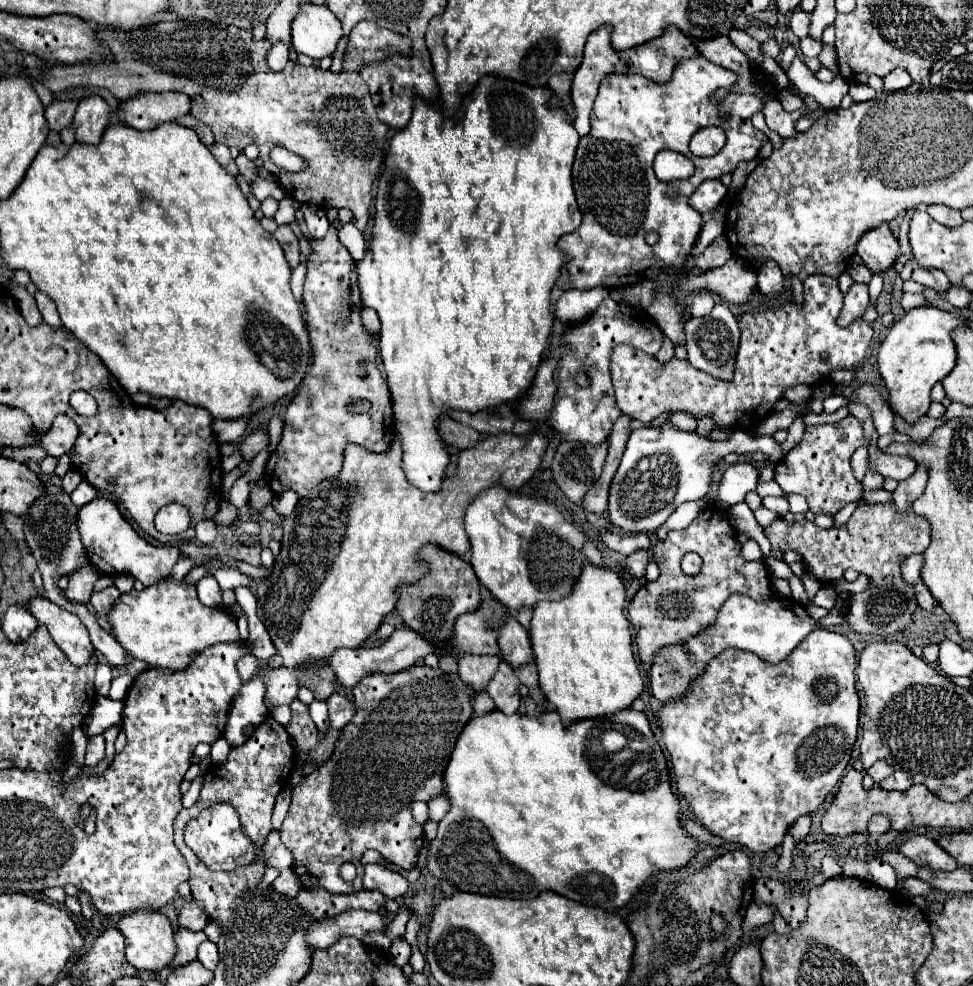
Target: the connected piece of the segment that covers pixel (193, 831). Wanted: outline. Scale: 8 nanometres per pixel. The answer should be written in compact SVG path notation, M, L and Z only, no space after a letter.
M228 803L210 805L208 809L204 809L204 813L200 813L200 817L188 821L184 841L198 855L198 859L212 871L234 871L242 865L250 865L256 857L256 847L244 835L238 813Z

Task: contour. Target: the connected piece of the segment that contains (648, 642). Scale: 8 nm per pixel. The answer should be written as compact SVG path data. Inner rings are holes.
M714 503L706 505L686 529L668 531L666 541L654 545L654 561L660 567L660 577L654 583L646 583L628 605L630 623L636 629L638 655L644 663L652 663L658 649L686 643L690 637L710 627L732 593L744 593L756 601L776 597L764 561L744 561L740 557L740 545L728 511ZM688 551L696 551L704 559L702 571L694 577L684 575L680 569L680 559Z

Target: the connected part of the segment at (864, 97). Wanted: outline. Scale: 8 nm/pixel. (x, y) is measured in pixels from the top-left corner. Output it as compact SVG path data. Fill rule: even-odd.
M852 83L850 85L850 95L856 103L862 103L862 101L868 101L868 99L874 99L876 91L868 85L862 85L862 83Z

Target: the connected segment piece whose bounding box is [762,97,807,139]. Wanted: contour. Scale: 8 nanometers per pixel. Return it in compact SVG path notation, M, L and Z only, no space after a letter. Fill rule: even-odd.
M766 97L764 103L766 103L766 105L764 105L762 113L764 113L764 117L766 117L766 125L768 125L772 131L776 131L780 137L784 137L784 139L786 139L786 137L792 137L792 135L796 133L794 125L796 125L796 121L803 116L803 113L806 113L807 107L802 107L796 111L796 113L786 113L776 97Z

